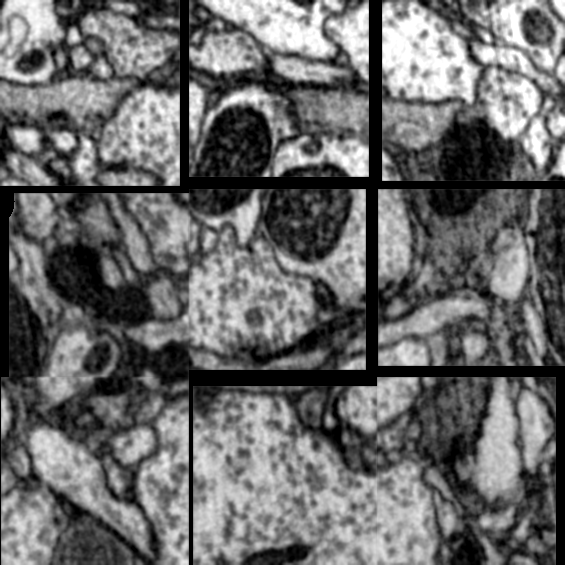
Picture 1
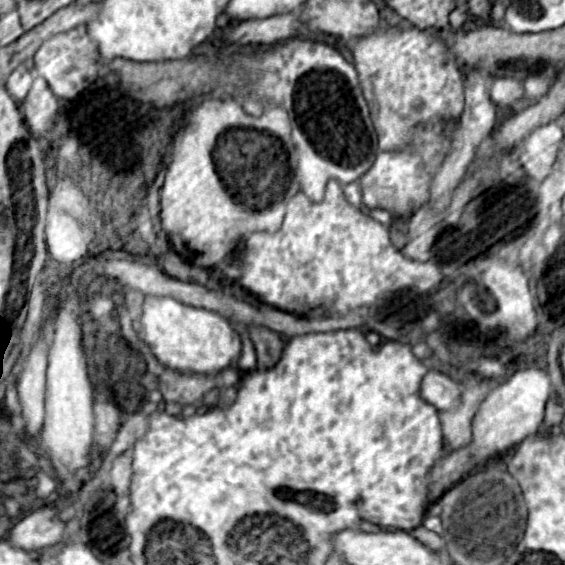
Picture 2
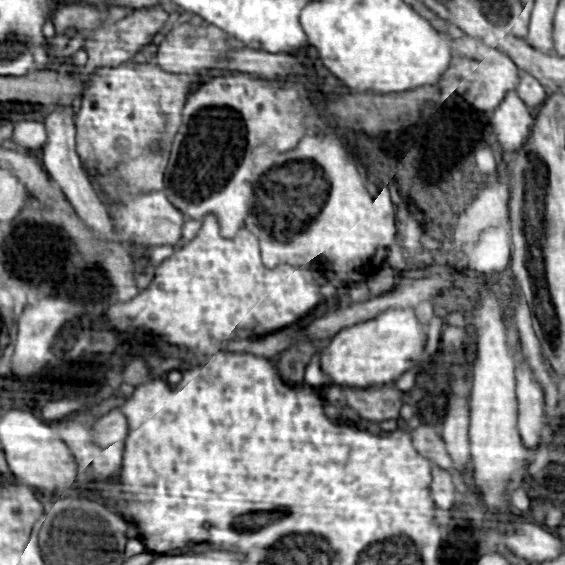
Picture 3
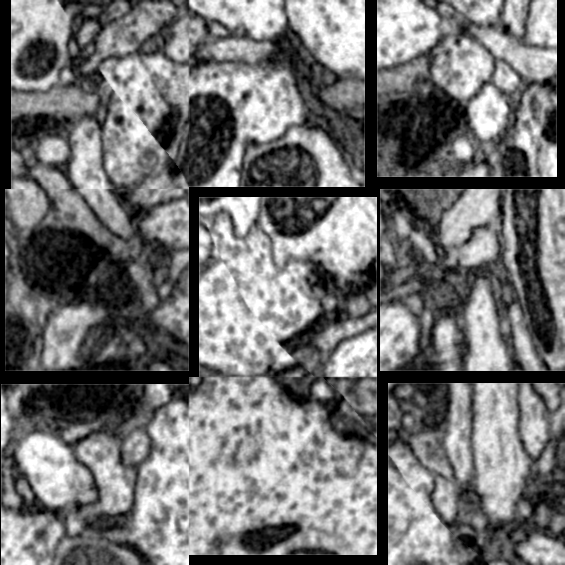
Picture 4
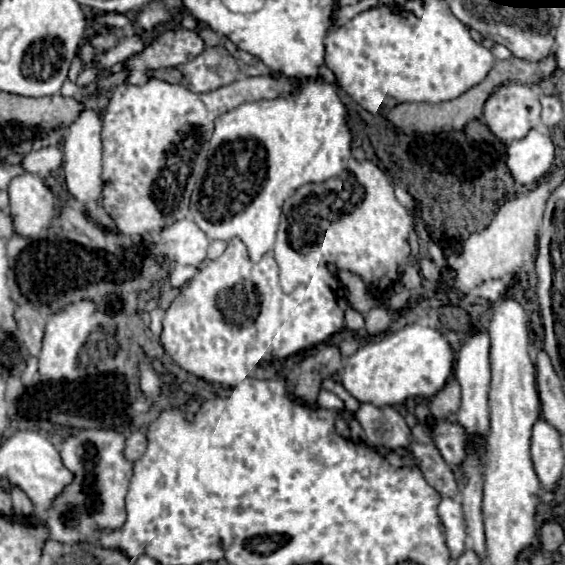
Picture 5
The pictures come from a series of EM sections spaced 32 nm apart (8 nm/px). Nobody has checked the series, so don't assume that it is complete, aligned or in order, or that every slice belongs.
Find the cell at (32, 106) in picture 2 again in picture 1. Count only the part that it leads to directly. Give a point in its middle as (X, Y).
(536, 142)

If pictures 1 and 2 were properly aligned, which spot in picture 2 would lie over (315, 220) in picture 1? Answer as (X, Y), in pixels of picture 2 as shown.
(247, 176)

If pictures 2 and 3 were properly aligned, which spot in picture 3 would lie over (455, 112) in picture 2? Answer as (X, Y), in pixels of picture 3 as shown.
(84, 152)

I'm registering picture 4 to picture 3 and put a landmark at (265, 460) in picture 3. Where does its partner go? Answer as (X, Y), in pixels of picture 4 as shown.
(274, 476)

